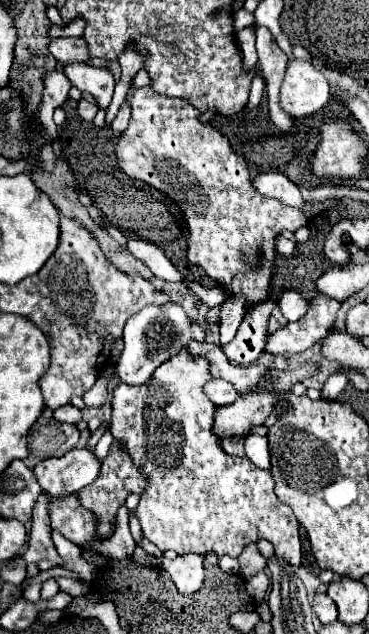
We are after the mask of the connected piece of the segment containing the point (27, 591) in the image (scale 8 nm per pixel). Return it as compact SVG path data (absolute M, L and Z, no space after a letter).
M54 569L52 571L40 571L36 577L26 577L22 581L22 597L28 599L28 601L40 601L40 589L42 589L42 583L46 579L50 579L54 575Z

